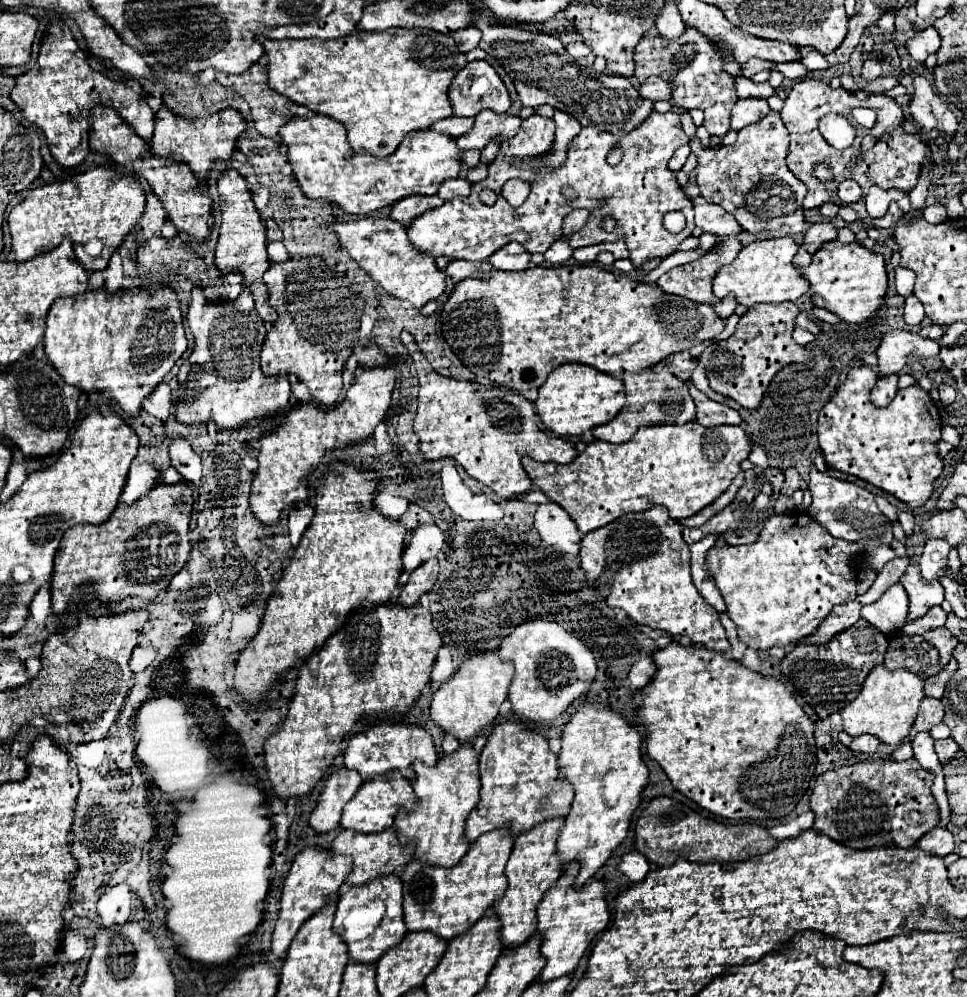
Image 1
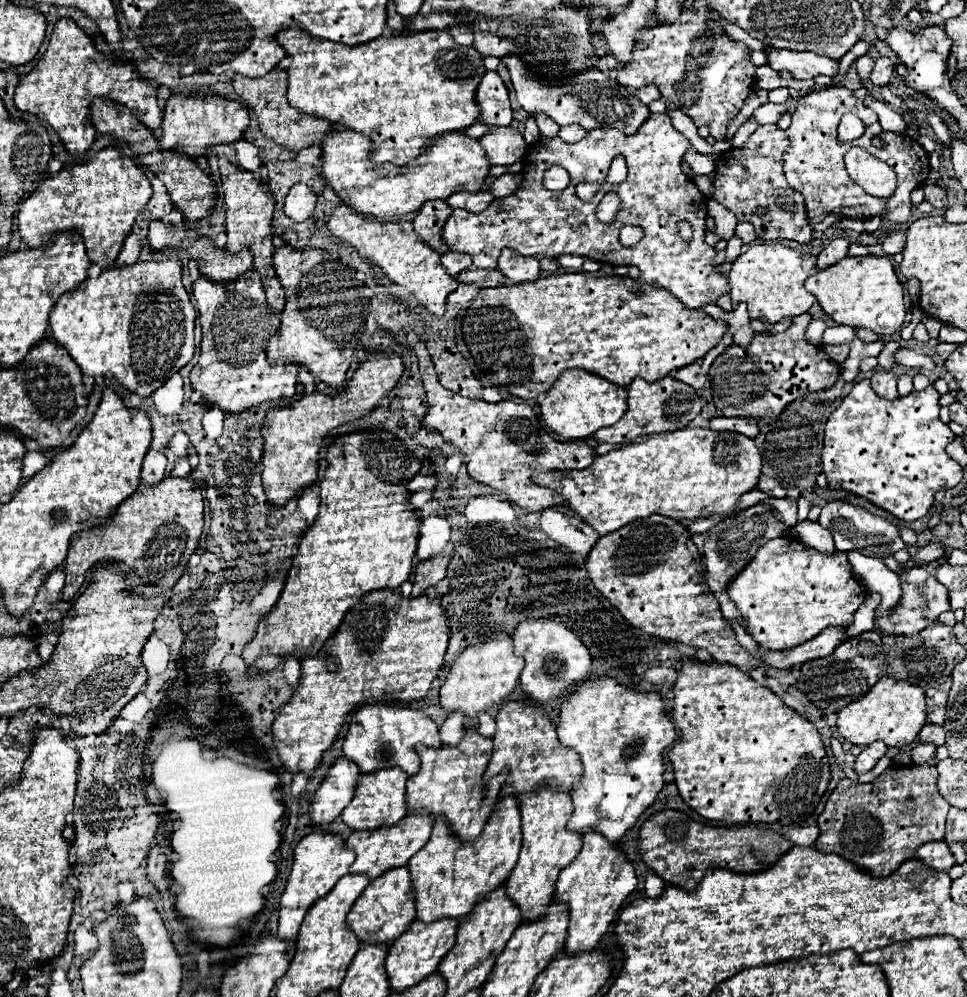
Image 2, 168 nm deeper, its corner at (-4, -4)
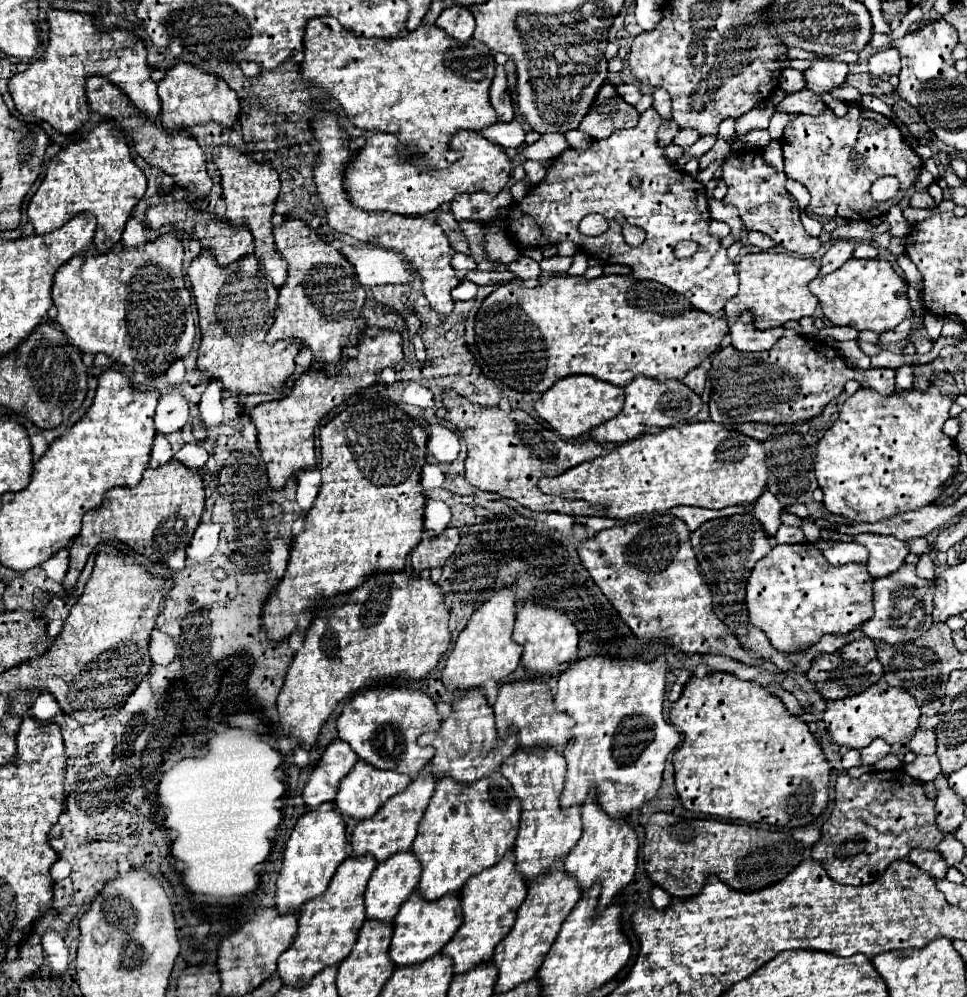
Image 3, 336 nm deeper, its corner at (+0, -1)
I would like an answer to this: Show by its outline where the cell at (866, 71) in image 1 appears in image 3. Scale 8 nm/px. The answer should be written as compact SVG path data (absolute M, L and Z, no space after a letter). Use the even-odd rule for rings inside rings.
M886 48L886 50L876 52L868 60L868 68L870 68L870 74L876 76L876 78L898 74L900 72L900 54L898 54L898 50Z

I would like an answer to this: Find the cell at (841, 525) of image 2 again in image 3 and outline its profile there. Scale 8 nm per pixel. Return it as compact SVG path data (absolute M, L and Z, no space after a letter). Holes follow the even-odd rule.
M858 534L858 536L852 536L852 540L868 548L870 552L868 572L874 578L880 578L898 570L904 564L904 556L910 552L908 544L898 540L896 536Z

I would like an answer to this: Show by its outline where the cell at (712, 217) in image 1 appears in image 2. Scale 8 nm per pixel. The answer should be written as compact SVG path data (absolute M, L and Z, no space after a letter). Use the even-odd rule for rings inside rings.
M738 223L738 227L736 227L736 235L748 245L748 243L754 243L758 237L756 237L756 231L754 231L754 227L750 225L750 223Z

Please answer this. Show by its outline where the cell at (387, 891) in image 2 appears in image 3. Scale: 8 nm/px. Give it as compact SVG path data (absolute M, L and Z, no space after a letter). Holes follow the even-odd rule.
M400 852L400 856L392 856L392 860L386 860L384 864L378 864L370 876L370 882L364 892L364 906L366 906L366 918L368 920L380 920L380 922L392 922L398 914L400 906L408 900L408 896L416 890L416 880L420 880L420 864L412 852Z

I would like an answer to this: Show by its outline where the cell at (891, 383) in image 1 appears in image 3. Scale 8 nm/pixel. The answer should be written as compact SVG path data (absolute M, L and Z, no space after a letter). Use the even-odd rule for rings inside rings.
M786 330L784 336L768 352L740 352L732 346L718 350L712 358L712 368L708 376L712 384L710 418L724 424L792 424L800 420L810 420L844 390L844 384L850 378L858 380L861 386L874 388L884 396L894 394L892 368L846 368L834 348L814 338L800 336L796 330Z

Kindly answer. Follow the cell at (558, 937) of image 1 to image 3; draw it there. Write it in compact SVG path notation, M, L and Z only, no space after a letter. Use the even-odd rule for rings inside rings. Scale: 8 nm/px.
M592 794L582 806L582 822L584 822L582 838L566 856L564 870L578 880L578 888L582 894L588 888L592 888L592 884L600 884L600 898L598 898L598 906L594 914L594 918L598 918L614 902L618 892L624 890L632 882L634 872L636 872L638 838L630 824L626 824L624 820L612 820L610 816L600 812Z

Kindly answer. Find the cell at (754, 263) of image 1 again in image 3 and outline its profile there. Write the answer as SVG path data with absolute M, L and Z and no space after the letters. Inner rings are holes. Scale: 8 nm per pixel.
M756 252L746 254L736 264L740 290L724 306L730 320L736 320L744 310L750 310L758 330L782 326L788 320L800 320L802 316L812 316L818 300L808 290L808 282L818 276L820 262L816 258L798 258L786 252Z

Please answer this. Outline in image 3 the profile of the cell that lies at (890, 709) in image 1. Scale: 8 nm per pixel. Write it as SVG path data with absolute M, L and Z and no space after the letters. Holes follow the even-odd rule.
M880 680L870 688L866 688L862 694L830 702L824 710L822 720L826 722L830 736L838 746L860 750L868 746L874 738L882 738L888 744L912 738L914 732L918 730L918 718L920 718L918 702L912 696L908 696L904 688L894 688L884 680Z

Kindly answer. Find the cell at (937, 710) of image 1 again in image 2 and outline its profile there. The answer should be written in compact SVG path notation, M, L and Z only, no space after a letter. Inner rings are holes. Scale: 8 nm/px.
M926 723L918 735L920 743L934 743L934 745L944 745L944 729L932 723Z

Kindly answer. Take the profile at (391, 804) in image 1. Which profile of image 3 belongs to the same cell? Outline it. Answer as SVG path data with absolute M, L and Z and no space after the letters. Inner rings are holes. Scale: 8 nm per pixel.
M358 760L356 766L348 772L348 776L344 776L344 780L340 782L340 790L336 794L334 804L344 816L364 820L364 818L370 818L372 814L376 814L384 802L388 802L392 796L402 792L410 782L412 782L410 776L404 776L400 772L392 772L392 770L372 768L370 764Z

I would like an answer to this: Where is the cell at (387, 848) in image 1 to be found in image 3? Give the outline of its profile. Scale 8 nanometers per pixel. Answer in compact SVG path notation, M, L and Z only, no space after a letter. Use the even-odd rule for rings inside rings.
M420 772L416 780L410 782L410 786L406 790L402 790L400 794L396 794L394 798L390 798L372 818L360 820L352 832L352 856L366 856L370 854L376 862L384 862L388 860L392 854L396 852L406 852L410 850L416 834L418 834L418 824L424 816L424 810L428 808L428 802L434 794L434 780L428 772Z

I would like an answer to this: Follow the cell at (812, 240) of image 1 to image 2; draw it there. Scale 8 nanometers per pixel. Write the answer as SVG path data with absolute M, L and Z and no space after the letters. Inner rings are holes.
M846 237L830 241L830 245L826 245L824 251L818 255L818 269L828 269L836 265L840 259L848 255L848 247L850 247L850 239Z

